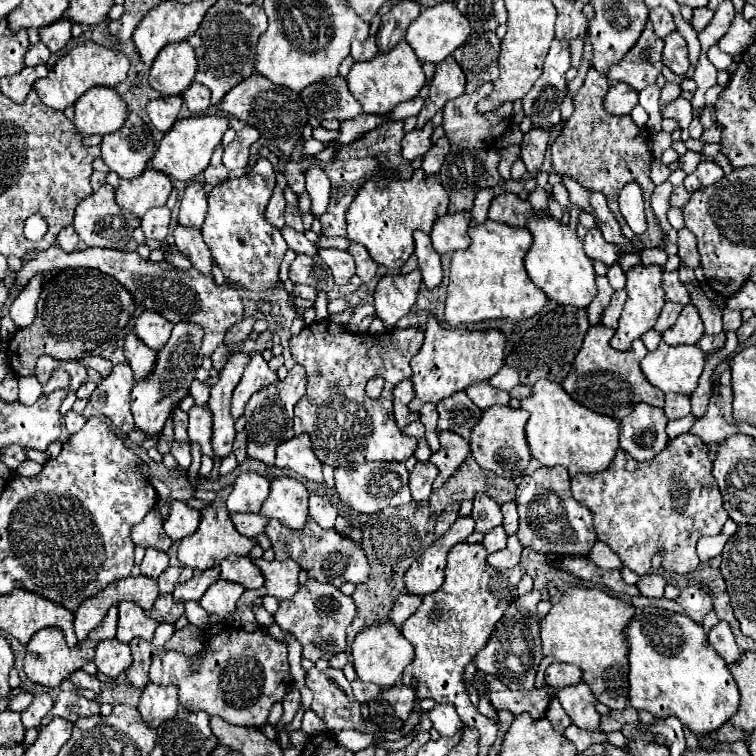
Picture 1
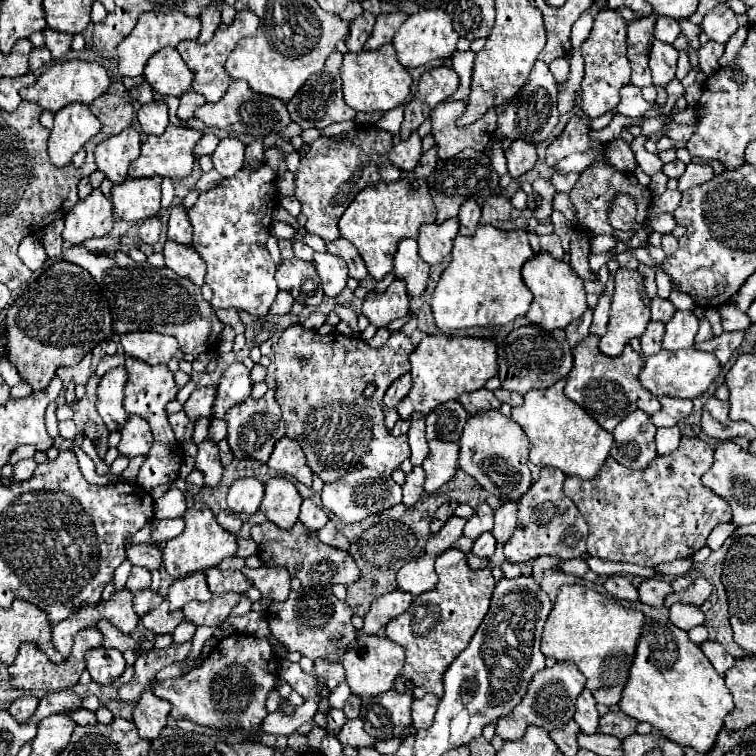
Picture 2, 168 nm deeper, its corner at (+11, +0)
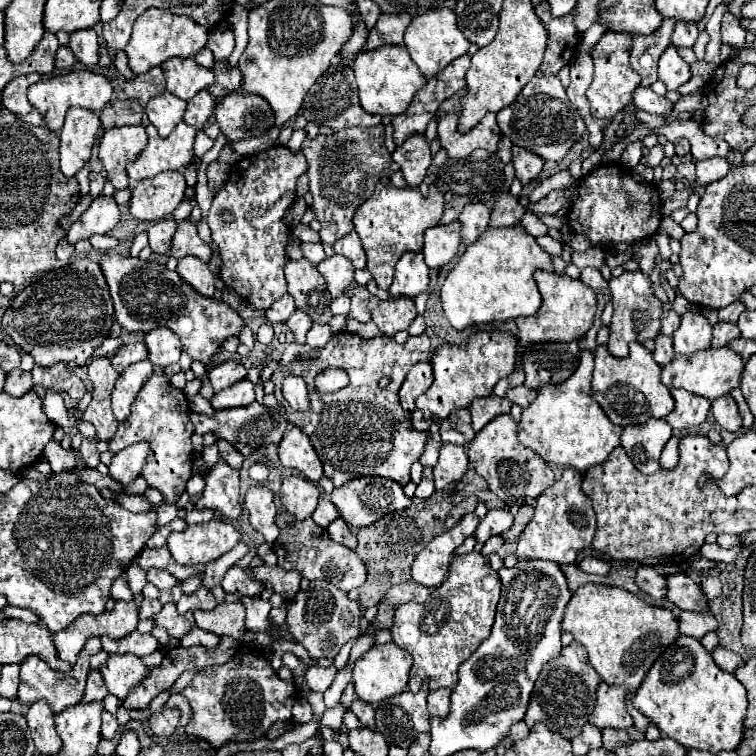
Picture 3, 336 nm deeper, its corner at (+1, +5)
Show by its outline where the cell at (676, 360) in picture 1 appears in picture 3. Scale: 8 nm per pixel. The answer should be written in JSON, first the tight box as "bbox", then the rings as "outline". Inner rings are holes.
{"bbox":[661,346,743,400],"outline":[[[727,346],[725,348],[707,348],[707,350],[695,352],[691,356],[675,354],[675,358],[661,368],[661,382],[667,388],[683,388],[691,394],[699,394],[709,400],[715,400],[719,396],[729,394],[733,388],[739,386],[741,372],[743,372],[743,362],[737,352],[733,352]],[[711,392],[721,392],[721,394],[711,394]]]}

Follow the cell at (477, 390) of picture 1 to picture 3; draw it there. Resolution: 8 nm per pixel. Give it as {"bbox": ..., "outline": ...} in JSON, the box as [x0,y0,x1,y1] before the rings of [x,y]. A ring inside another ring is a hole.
{"bbox":[471,396,511,432],"outline":[[[483,396],[483,398],[475,398],[471,402],[471,416],[473,416],[473,430],[479,432],[487,422],[491,422],[495,416],[505,414],[511,410],[511,402],[507,398],[501,396]]]}

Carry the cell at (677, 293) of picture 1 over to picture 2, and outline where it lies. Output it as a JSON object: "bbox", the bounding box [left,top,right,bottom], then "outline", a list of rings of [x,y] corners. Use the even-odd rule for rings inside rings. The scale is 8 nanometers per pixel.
{"bbox":[651,297,675,323],"outline":[[[661,297],[653,299],[651,301],[651,319],[653,321],[661,321],[661,323],[667,323],[675,313],[675,307],[671,305],[671,301],[665,301]]]}

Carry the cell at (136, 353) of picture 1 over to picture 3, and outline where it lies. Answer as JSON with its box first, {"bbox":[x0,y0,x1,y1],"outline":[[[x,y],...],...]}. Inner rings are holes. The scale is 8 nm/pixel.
{"bbox":[109,368,193,502],"outline":[[[157,368],[153,376],[139,390],[131,406],[131,416],[127,418],[127,422],[119,424],[115,438],[111,438],[109,442],[109,450],[119,452],[121,448],[139,440],[151,442],[151,452],[143,466],[143,478],[147,480],[149,486],[163,492],[165,502],[175,502],[175,496],[185,490],[185,484],[193,468],[191,434],[193,434],[193,426],[189,420],[189,402],[183,390],[175,388],[165,376],[165,372]]]}

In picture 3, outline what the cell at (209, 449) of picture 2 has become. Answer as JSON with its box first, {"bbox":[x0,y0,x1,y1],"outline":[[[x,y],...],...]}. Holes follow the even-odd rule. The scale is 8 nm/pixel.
{"bbox":[195,458,241,518],"outline":[[[223,458],[209,470],[209,474],[205,476],[205,482],[207,482],[207,486],[205,486],[205,490],[203,490],[203,498],[195,504],[195,508],[199,508],[199,510],[203,510],[203,508],[219,510],[219,512],[223,512],[227,518],[229,518],[231,510],[241,508],[241,504],[239,504],[239,472],[233,470]]]}

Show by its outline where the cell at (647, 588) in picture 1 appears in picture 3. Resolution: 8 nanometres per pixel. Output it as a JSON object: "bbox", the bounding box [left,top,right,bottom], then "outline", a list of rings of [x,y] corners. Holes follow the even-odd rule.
{"bbox":[665,572,709,612],"outline":[[[683,572],[667,576],[665,598],[669,602],[673,602],[675,606],[679,606],[681,610],[691,610],[691,612],[707,612],[709,610],[707,600],[703,598],[703,594],[699,590],[699,584]]]}

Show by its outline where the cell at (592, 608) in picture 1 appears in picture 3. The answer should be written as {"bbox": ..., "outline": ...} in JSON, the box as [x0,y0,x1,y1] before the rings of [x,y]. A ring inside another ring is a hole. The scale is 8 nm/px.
{"bbox":[561,584,677,690],"outline":[[[583,584],[571,596],[561,622],[587,654],[589,664],[609,686],[627,686],[637,690],[655,658],[677,638],[675,614],[667,608],[651,606],[623,588],[603,584]]]}

